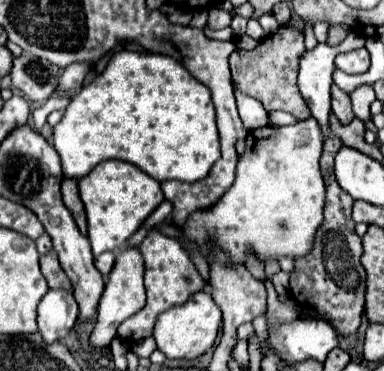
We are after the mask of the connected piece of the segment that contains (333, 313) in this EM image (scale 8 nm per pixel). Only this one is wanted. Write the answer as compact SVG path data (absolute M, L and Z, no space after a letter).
M328 136L324 140L324 150L320 158L320 168L326 184L326 204L324 220L314 236L314 246L306 256L294 258L294 270L290 272L290 298L300 306L310 306L318 316L328 318L340 336L350 336L358 332L362 322L362 312L366 304L366 270L360 264L362 242L354 232L354 220L350 216L354 200L336 184L332 176L332 164L336 152L342 148L338 136Z

